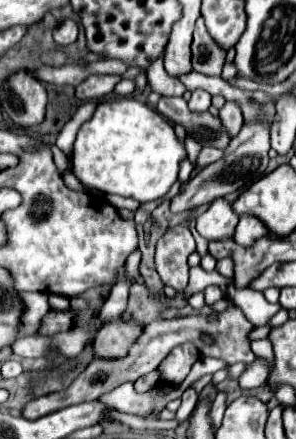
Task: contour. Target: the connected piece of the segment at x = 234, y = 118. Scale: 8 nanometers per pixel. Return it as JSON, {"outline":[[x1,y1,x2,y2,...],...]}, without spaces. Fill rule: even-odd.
{"outline":[[226,101,226,105,220,109,220,119,222,119,226,131,228,131,232,137,238,133,238,129,240,129,242,123,244,123,242,111,238,109,238,105,234,105,234,101]]}

